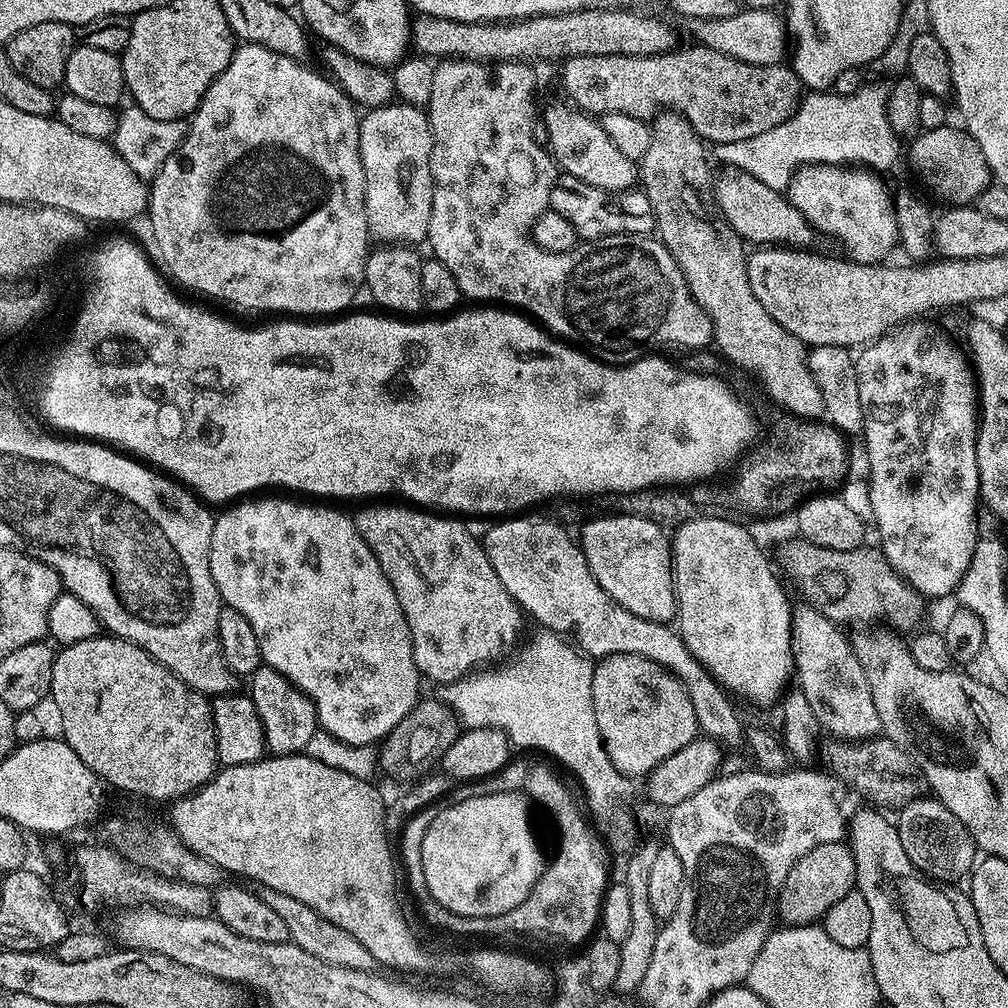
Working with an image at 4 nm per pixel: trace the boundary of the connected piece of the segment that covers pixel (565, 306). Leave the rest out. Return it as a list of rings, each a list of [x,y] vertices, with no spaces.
[[[444,58],[433,67],[434,82],[430,89],[430,102],[426,106],[428,129],[432,132],[432,153],[430,154],[430,170],[432,171],[432,205],[430,206],[430,226],[428,227],[427,247],[432,247],[431,255],[454,274],[460,287],[461,297],[472,299],[472,302],[495,302],[512,310],[527,314],[533,321],[539,322],[549,333],[568,342],[584,344],[600,344],[607,338],[608,332],[616,336],[625,336],[636,344],[677,344],[680,348],[704,348],[713,343],[712,320],[704,313],[703,306],[698,303],[688,289],[686,278],[675,258],[666,245],[651,235],[615,237],[614,242],[584,242],[571,248],[568,252],[547,252],[538,247],[527,235],[526,229],[536,223],[536,219],[549,207],[548,195],[552,193],[554,181],[557,179],[557,165],[547,151],[544,152],[541,141],[532,137],[532,91],[536,88],[536,72],[531,63],[522,60],[457,60]]]

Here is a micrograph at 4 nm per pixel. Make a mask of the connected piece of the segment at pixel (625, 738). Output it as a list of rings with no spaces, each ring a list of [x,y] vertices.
[[[634,654],[603,657],[592,669],[592,701],[606,754],[610,762],[614,762],[620,775],[625,778],[647,777],[648,773],[655,770],[663,760],[670,758],[678,750],[682,750],[682,746],[697,739],[694,706],[683,685],[680,684],[680,679],[653,660]]]

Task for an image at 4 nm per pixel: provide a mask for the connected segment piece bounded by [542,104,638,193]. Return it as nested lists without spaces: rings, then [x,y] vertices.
[[[556,104],[542,117],[547,143],[552,143],[550,152],[555,163],[563,171],[565,168],[571,179],[580,180],[603,192],[629,191],[638,180],[637,165],[616,149],[615,142],[591,115],[568,108]]]

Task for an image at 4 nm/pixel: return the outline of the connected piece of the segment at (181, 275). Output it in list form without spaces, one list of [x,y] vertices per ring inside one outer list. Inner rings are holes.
[[[241,43],[236,51],[233,52],[226,70],[222,70],[222,74],[218,74],[218,78],[206,90],[202,102],[197,106],[196,111],[192,113],[190,123],[187,125],[184,133],[184,140],[181,142],[180,147],[176,149],[176,153],[156,171],[155,176],[151,177],[150,191],[146,196],[146,217],[148,216],[149,222],[152,223],[152,240],[156,243],[157,254],[160,255],[161,261],[159,260],[159,263],[161,265],[164,263],[168,267],[169,273],[167,272],[167,275],[173,281],[176,279],[182,287],[189,288],[192,292],[201,292],[204,296],[213,296],[216,300],[225,300],[228,304],[237,304],[240,308],[257,308],[260,312],[280,312],[276,314],[291,314],[296,318],[328,318],[333,314],[340,314],[345,310],[351,309],[348,307],[351,306],[352,299],[356,296],[356,291],[359,288],[361,291],[364,284],[364,264],[370,255],[370,247],[368,248],[370,233],[364,214],[364,180],[360,162],[360,121],[358,119],[357,109],[354,107],[352,101],[348,99],[346,93],[341,91],[339,84],[330,80],[329,83],[324,77],[319,76],[318,73],[311,72],[306,65],[307,63],[292,60],[289,56],[278,54],[261,44]]]

